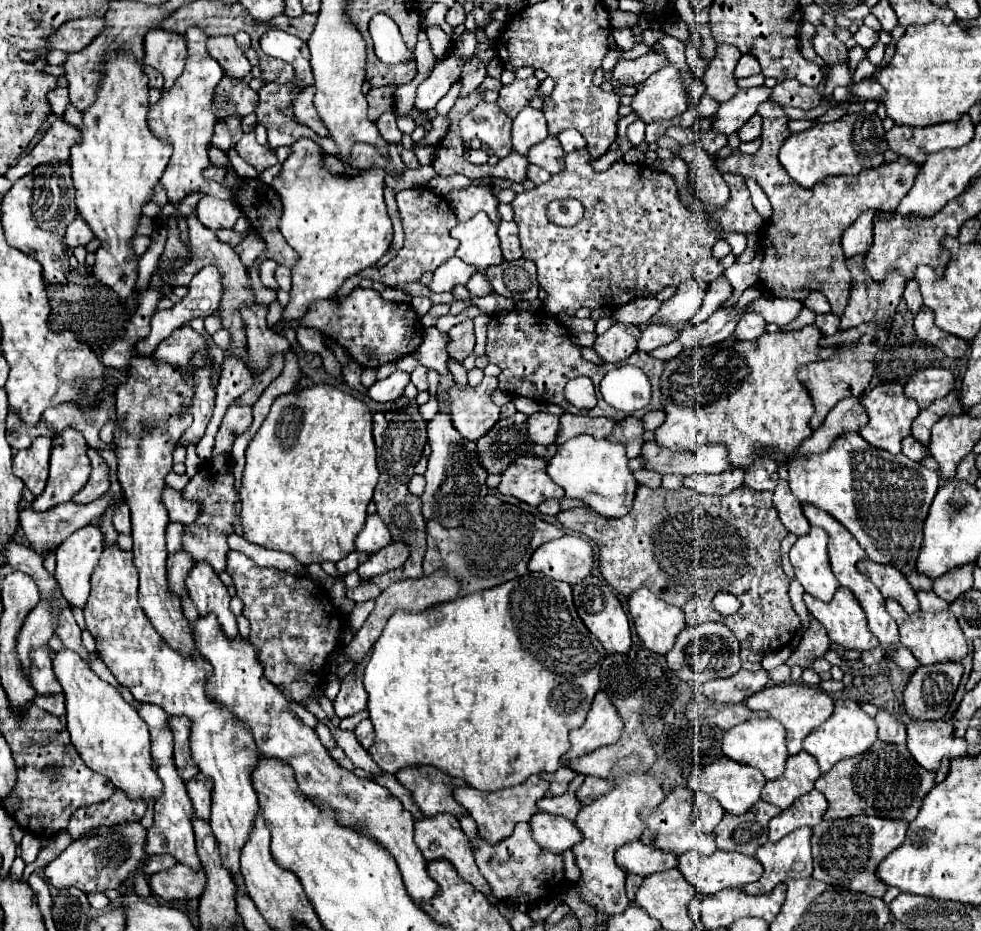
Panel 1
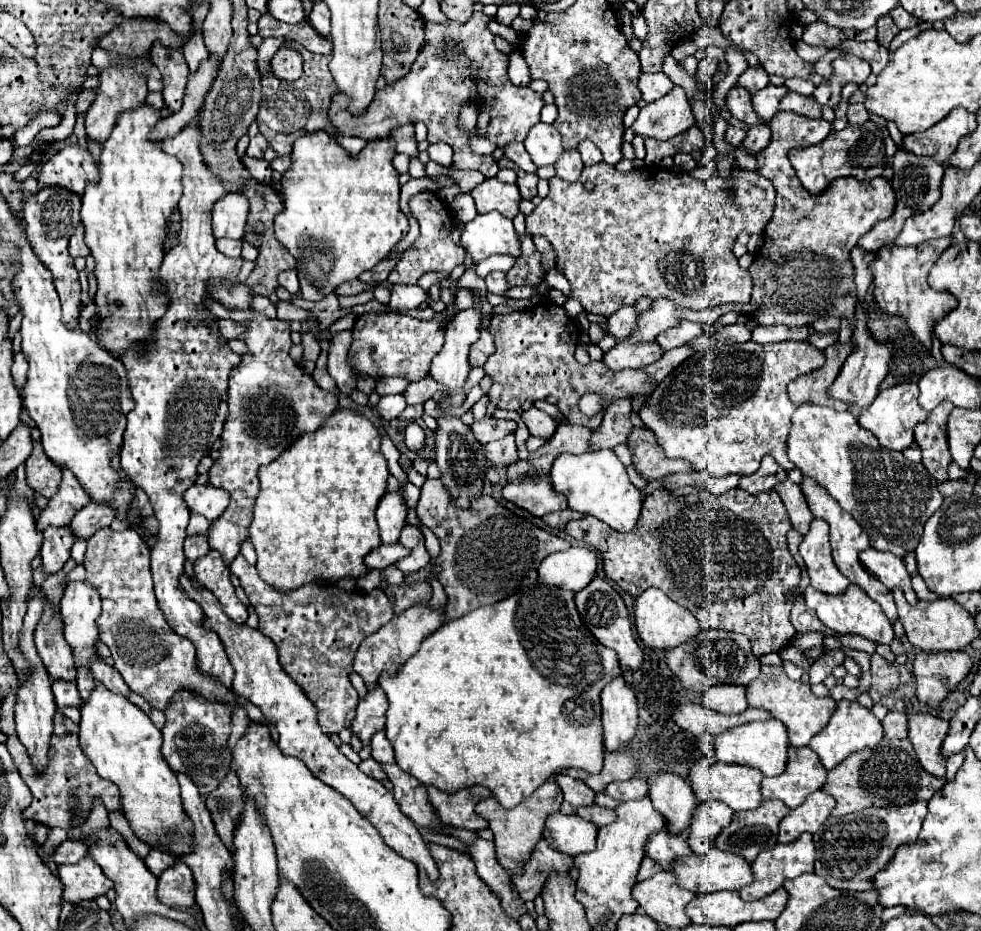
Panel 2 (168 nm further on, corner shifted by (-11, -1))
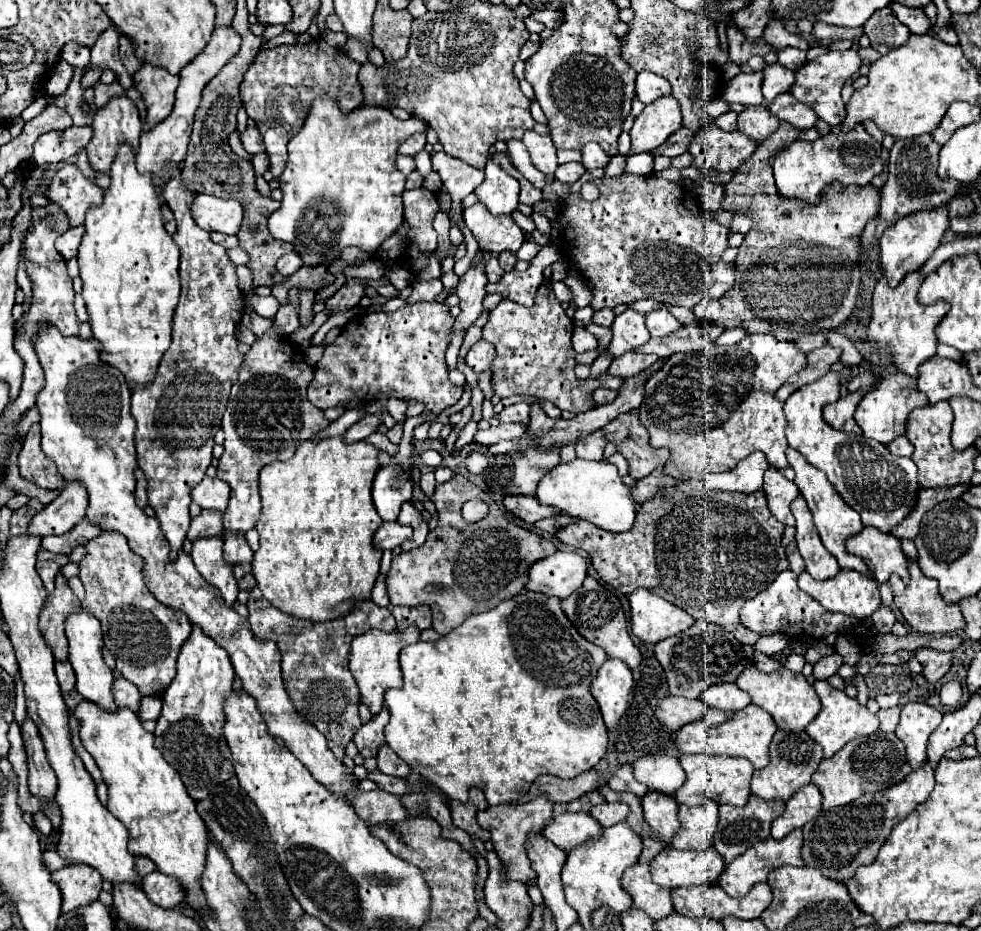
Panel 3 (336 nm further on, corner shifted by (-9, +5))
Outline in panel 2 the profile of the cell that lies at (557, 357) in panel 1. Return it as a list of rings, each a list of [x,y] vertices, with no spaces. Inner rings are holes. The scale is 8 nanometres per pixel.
[[[562,306],[535,309],[537,311],[531,313],[517,311],[491,317],[489,331],[495,337],[495,353],[487,359],[485,373],[503,385],[499,409],[517,411],[525,401],[533,403],[541,399],[559,407],[569,423],[597,429],[603,421],[603,415],[585,417],[577,409],[577,401],[585,391],[603,393],[607,407],[617,399],[635,399],[655,389],[643,367],[611,371],[603,361],[591,361],[589,365],[577,363],[573,351],[579,339],[579,325],[565,313]]]

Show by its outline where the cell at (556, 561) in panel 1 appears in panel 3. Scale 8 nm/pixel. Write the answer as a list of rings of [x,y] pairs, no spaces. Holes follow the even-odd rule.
[[[557,551],[545,559],[539,559],[529,569],[527,591],[543,593],[547,597],[565,599],[577,591],[587,577],[587,561],[575,551]]]

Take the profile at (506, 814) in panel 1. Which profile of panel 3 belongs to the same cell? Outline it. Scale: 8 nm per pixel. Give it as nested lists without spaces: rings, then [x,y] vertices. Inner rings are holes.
[[[537,797],[537,799],[533,799],[529,803],[523,803],[523,805],[499,805],[499,807],[481,811],[477,815],[479,825],[491,833],[493,851],[497,853],[499,861],[503,863],[503,869],[507,871],[509,881],[527,883],[529,879],[535,879],[535,871],[531,869],[531,861],[527,857],[527,851],[525,851],[523,843],[525,843],[525,839],[531,831],[539,833],[545,825],[549,825],[551,815],[553,815],[553,803],[549,803],[545,797]]]

